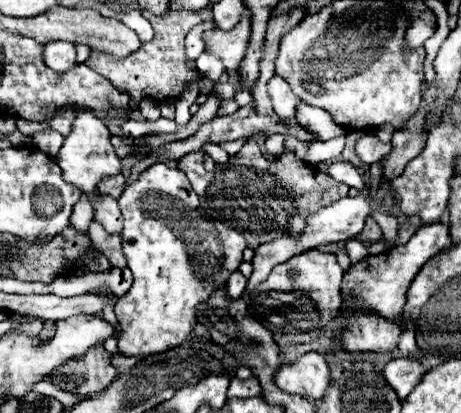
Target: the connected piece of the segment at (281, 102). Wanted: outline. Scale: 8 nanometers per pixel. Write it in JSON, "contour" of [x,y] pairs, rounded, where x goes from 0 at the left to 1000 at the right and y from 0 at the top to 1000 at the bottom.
{"contour":[[[590,186],[581,196],[581,230],[590,240],[594,274],[607,283],[607,298],[620,303],[620,293],[642,283],[642,254],[651,249],[651,240],[633,225],[633,215],[625,211],[625,201],[616,201],[616,191]]]}

